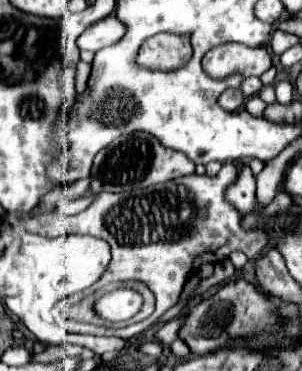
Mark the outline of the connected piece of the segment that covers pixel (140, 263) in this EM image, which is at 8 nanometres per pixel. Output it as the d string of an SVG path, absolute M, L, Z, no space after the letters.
M229 162L229 164L223 164L223 168L221 168L221 172L217 176L189 174L189 176L181 176L177 180L155 184L155 186L149 186L149 188L143 188L143 190L131 190L131 192L119 192L119 194L99 192L99 194L95 194L91 206L87 210L75 214L75 216L57 216L53 212L37 212L37 214L31 214L29 218L25 218L21 226L25 230L35 232L35 234L41 234L41 236L91 234L91 236L99 236L99 238L103 238L103 240L107 240L111 244L113 258L109 262L107 272L103 274L103 278L95 286L91 286L85 292L93 292L93 290L103 288L105 284L113 284L113 282L139 280L139 282L147 284L147 288L157 298L155 312L147 320L141 320L139 324L125 326L125 328L105 328L105 326L93 326L93 324L87 324L87 322L69 320L67 322L67 330L69 332L97 334L97 336L119 336L119 338L127 340L131 336L137 336L137 334L143 334L145 330L149 330L177 302L177 298L179 298L185 282L189 280L189 276L195 274L195 272L199 272L199 268L209 262L209 258L211 258L211 254L215 250L217 250L217 262L223 262L233 252L243 252L243 254L247 254L249 260L257 260L259 254L265 252L265 246L267 246L267 242L269 242L271 236L269 236L267 230L261 230L257 226L251 226L247 230L243 226L241 212L233 204L227 202L225 192L237 180L237 176L239 176L239 168L233 162Z

